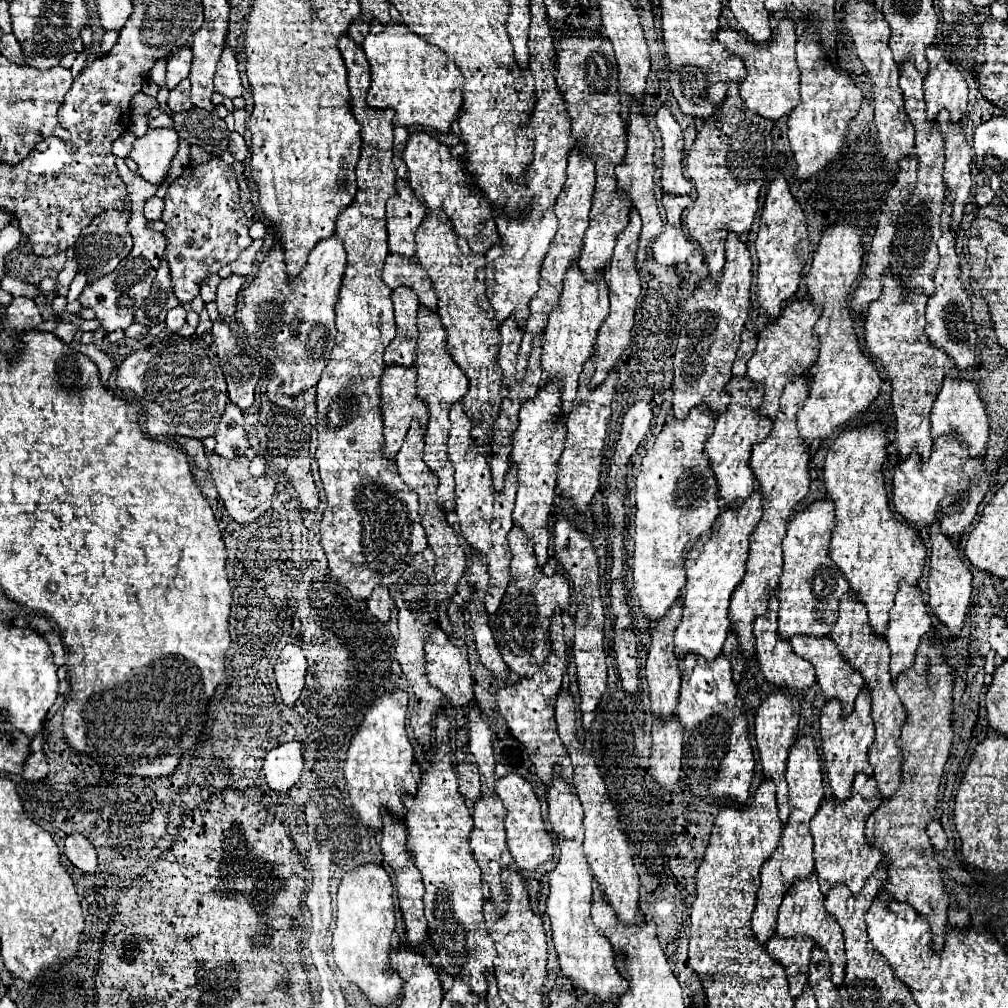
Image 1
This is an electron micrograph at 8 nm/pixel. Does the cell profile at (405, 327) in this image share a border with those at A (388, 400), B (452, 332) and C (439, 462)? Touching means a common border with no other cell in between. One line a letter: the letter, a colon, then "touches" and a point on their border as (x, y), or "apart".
A: touches (400, 364)
B: apart
C: touches (417, 334)

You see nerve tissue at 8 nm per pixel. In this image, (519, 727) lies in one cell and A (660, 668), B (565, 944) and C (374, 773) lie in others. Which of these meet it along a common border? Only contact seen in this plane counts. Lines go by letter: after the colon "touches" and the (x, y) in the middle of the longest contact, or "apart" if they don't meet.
A: apart
B: touches (561, 775)
C: apart

